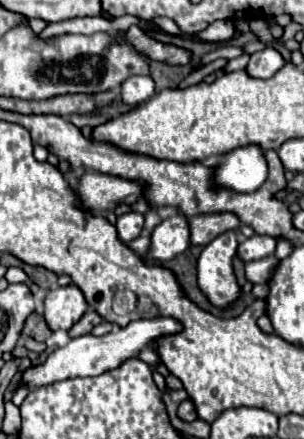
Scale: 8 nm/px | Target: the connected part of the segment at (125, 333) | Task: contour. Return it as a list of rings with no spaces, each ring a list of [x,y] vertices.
[[[153,317],[153,319],[137,319],[131,321],[125,327],[115,327],[111,333],[95,337],[95,335],[83,335],[71,339],[65,347],[55,349],[47,361],[39,367],[29,367],[23,375],[23,385],[49,385],[55,381],[63,381],[69,377],[91,377],[91,375],[101,375],[111,369],[121,367],[127,359],[139,357],[139,353],[145,347],[151,347],[155,339],[167,337],[173,333],[179,333],[183,325],[175,321],[173,317]]]

